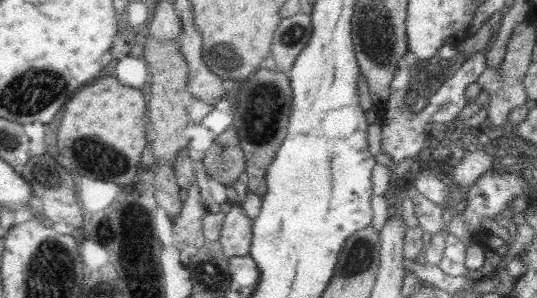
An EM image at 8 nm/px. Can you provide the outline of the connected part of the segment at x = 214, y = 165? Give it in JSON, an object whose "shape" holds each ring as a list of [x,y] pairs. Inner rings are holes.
{"shape":[[[235,129],[220,134],[203,159],[205,171],[221,185],[232,185],[245,172],[246,161]]]}

